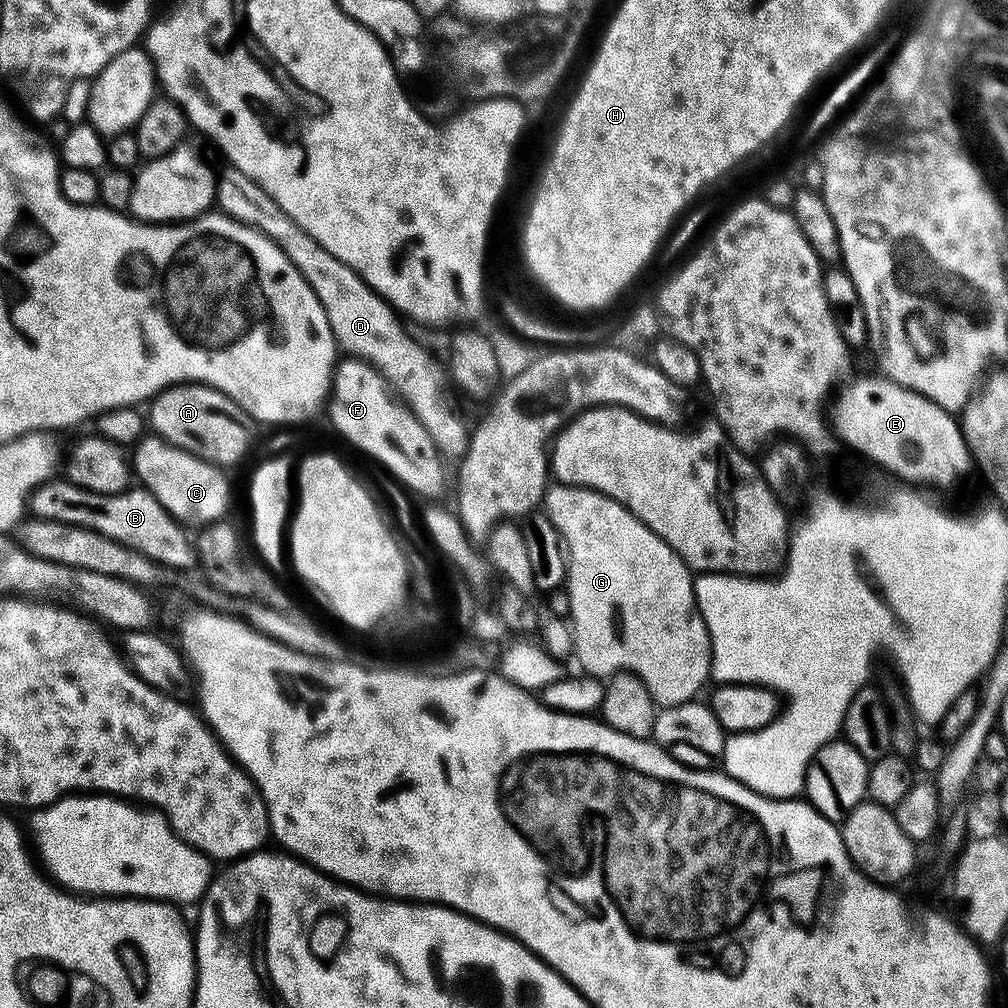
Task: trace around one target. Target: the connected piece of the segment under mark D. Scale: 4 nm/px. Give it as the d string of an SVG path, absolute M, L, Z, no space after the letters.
M289 216L271 240L290 258L322 302L337 345L343 351L345 348L349 357L364 360L384 375L384 379L416 415L418 422L422 422L422 426L432 435L437 449L445 457L463 457L468 450L470 428L469 425L464 425L463 418L456 413L456 408L452 405L452 396L448 393L449 377L442 364L440 366L404 329L405 321L394 307L383 296L373 291L354 269L334 258Z

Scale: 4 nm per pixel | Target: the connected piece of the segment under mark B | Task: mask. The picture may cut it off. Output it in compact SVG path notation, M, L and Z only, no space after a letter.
M53 478L32 493L30 512L33 517L42 520L57 520L63 524L94 530L173 570L188 568L198 560L193 541L190 536L188 540L187 534L183 532L185 529L181 521L170 515L160 505L158 498L140 486L132 486L123 492L106 496L103 492L80 488L67 479Z

